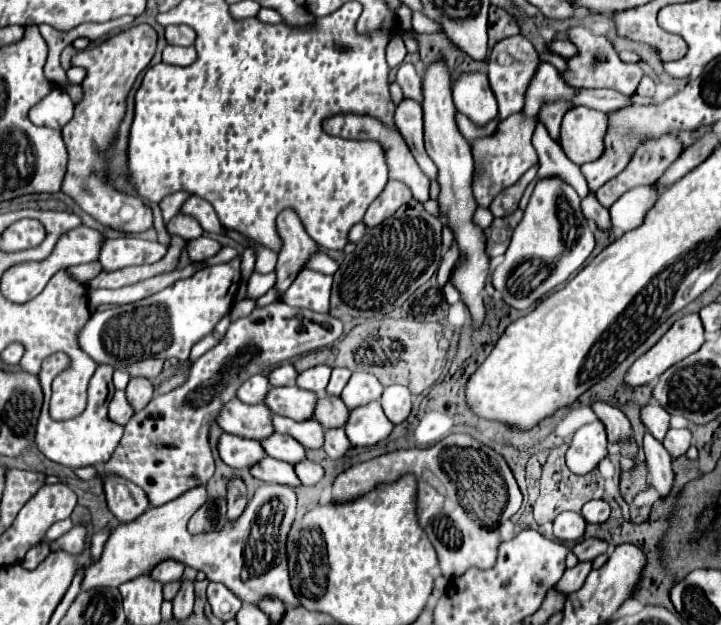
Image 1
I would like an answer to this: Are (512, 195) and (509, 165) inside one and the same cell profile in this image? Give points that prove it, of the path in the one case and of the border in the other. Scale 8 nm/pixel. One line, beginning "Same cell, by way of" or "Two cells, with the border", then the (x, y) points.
Two cells, with the border (489, 208), (499, 192), (515, 184), (533, 164), (538, 163)

